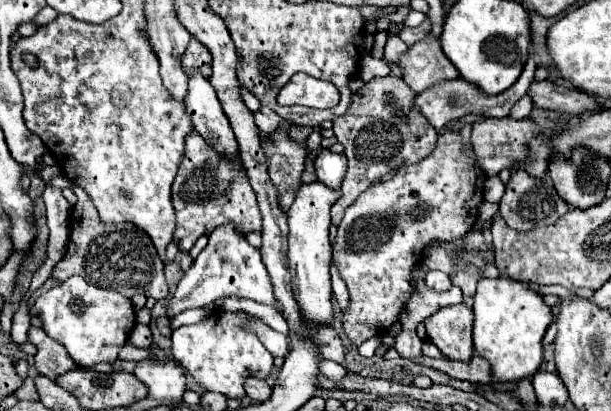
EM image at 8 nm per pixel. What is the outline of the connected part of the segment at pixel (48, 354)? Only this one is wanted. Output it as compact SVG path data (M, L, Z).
M30 326L28 340L38 348L38 352L34 356L34 364L36 364L38 372L48 376L50 380L54 380L56 376L60 376L72 368L78 368L66 354L66 348L62 348L62 344L58 344L56 340L52 340L42 328Z

